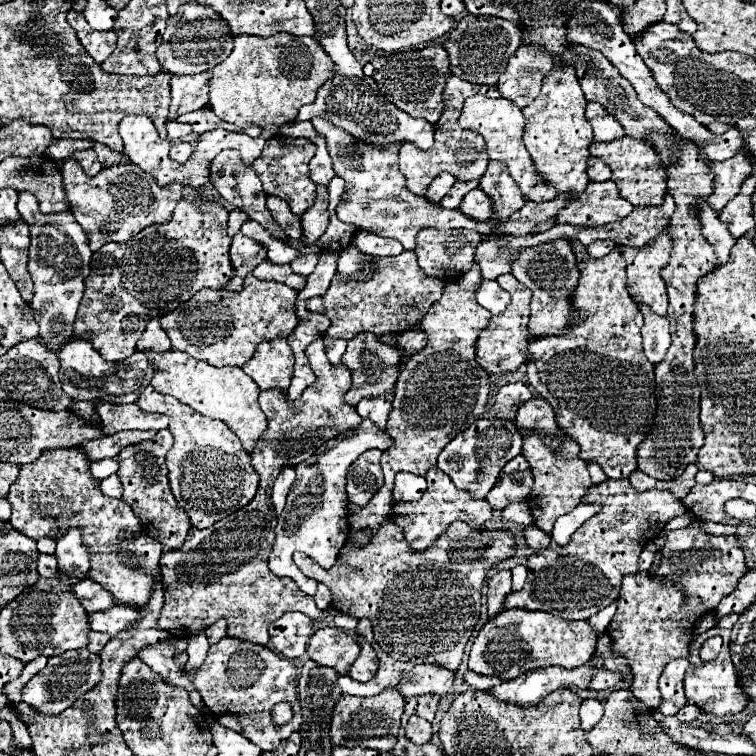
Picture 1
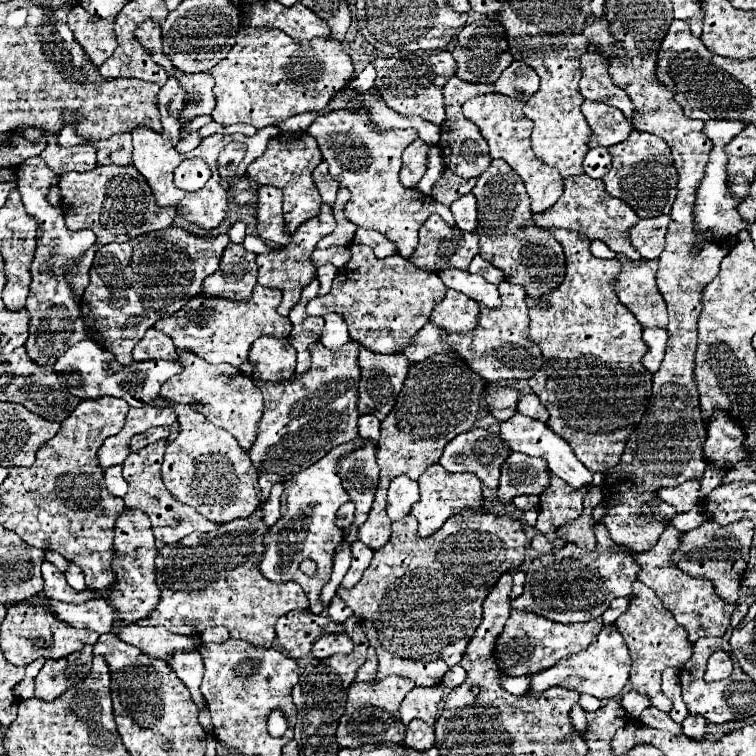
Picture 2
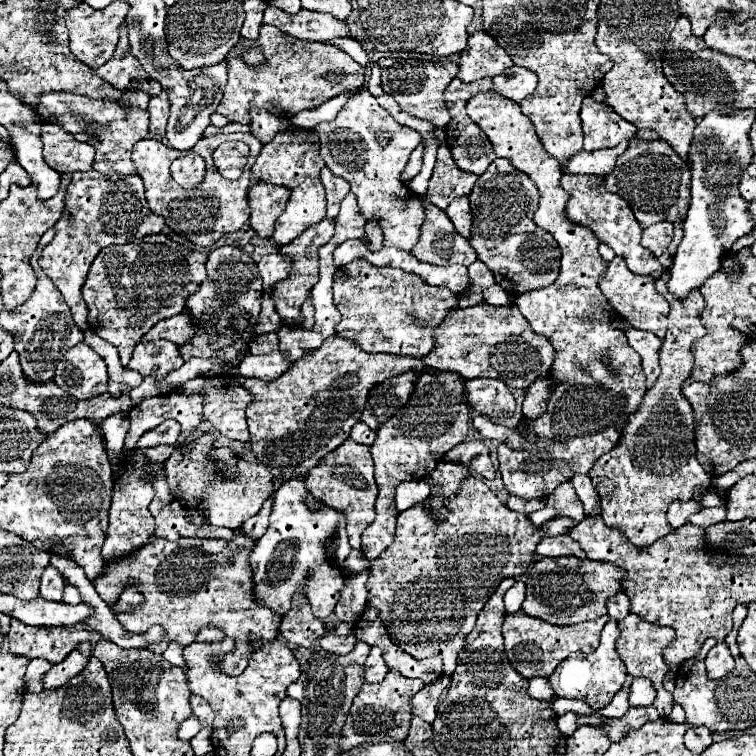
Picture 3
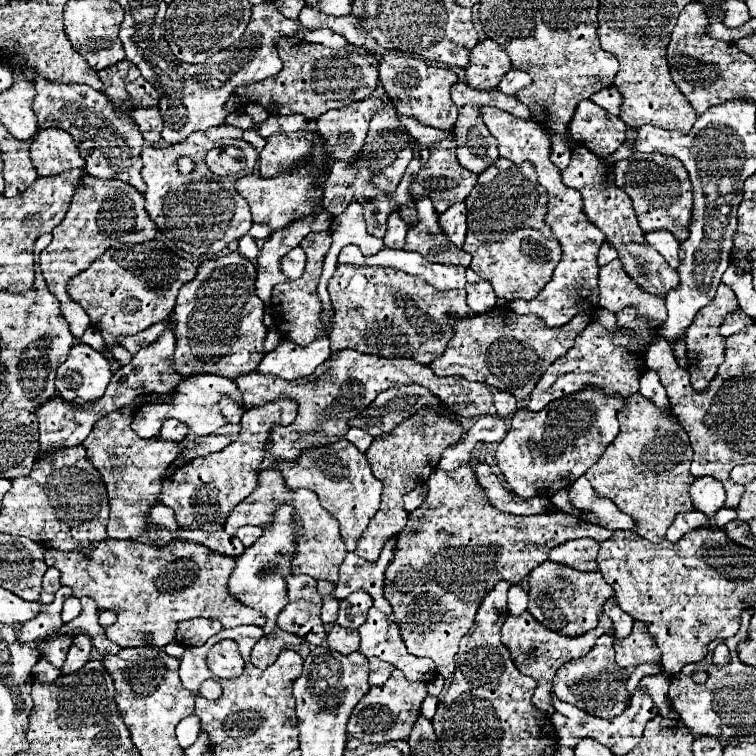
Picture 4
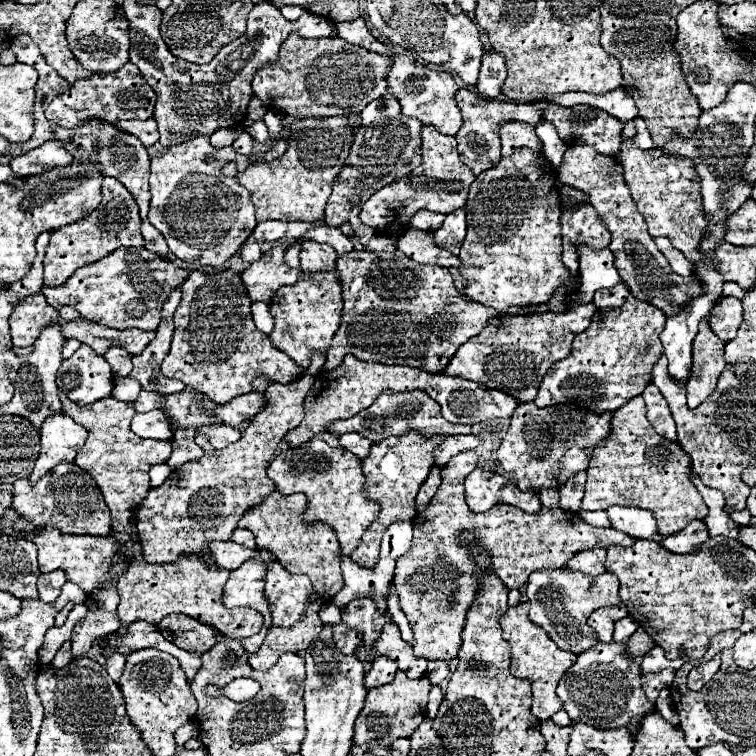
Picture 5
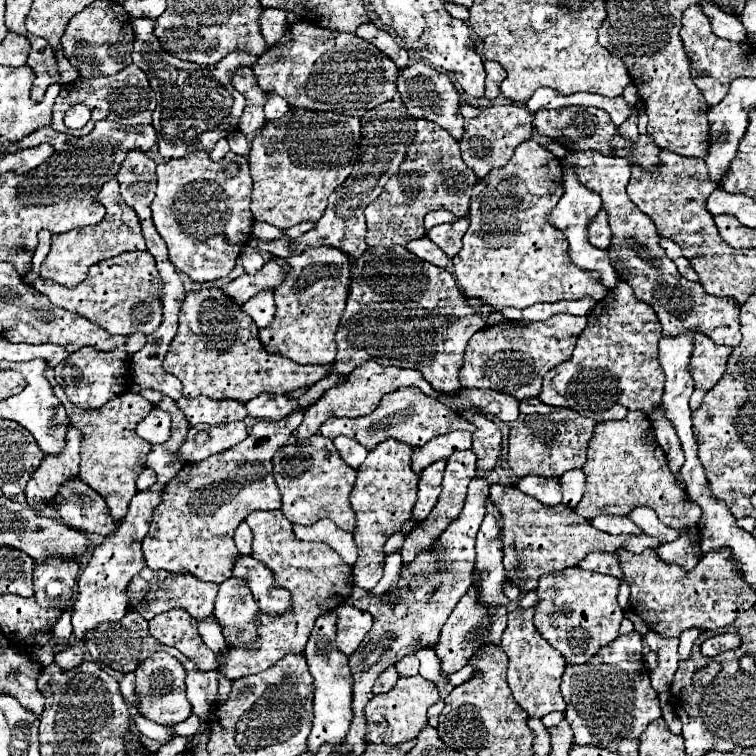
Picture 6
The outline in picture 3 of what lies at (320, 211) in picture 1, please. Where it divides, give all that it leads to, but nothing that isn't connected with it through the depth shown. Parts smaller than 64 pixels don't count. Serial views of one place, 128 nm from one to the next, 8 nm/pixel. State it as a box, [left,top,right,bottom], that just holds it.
[270,218,334,326]

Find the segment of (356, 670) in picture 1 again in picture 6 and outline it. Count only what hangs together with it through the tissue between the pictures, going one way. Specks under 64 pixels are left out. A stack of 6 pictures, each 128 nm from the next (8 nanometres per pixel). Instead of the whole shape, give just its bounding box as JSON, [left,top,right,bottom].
[374,666,398,694]

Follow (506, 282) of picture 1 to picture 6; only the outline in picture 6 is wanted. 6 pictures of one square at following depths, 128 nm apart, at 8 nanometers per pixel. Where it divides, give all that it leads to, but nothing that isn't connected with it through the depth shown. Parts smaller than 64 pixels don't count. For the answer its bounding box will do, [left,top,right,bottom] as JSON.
[460,314,586,400]

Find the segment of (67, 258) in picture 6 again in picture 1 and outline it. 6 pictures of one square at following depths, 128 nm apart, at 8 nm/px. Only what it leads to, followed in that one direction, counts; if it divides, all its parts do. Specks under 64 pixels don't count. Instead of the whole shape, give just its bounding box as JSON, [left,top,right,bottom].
[60,160,182,252]

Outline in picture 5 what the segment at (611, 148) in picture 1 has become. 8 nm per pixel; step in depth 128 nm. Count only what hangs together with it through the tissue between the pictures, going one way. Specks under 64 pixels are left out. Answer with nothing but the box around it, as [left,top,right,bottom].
[620,121,708,264]

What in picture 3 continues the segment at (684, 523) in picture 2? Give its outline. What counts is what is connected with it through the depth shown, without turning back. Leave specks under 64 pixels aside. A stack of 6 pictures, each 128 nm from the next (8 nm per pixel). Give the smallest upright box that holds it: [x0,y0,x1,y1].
[688,504,726,528]

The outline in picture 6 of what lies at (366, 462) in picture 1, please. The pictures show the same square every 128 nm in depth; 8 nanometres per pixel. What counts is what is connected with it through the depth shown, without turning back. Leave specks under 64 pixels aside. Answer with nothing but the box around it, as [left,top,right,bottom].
[272,434,356,532]

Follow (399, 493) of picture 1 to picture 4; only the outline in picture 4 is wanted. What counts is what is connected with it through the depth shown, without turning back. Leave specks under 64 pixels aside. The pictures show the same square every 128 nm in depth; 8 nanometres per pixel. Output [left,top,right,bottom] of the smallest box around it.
[404,484,428,512]

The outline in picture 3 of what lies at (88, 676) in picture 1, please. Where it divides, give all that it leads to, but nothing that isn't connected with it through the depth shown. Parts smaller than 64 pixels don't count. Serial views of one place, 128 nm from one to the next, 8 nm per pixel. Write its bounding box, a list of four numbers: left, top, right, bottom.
[44,642,92,690]

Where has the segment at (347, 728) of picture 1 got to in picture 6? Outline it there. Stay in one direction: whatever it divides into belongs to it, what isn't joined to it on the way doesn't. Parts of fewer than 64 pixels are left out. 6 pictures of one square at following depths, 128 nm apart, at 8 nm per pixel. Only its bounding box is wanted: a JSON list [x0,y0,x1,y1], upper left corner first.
[364,674,440,746]

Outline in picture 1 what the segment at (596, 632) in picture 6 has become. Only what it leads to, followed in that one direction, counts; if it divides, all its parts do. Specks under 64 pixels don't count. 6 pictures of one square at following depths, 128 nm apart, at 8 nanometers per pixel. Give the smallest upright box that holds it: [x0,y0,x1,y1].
[504,480,686,620]

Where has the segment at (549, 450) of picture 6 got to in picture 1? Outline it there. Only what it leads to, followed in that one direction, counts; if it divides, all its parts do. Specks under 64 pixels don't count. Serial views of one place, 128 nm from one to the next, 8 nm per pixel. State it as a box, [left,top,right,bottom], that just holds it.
[458,94,656,510]

